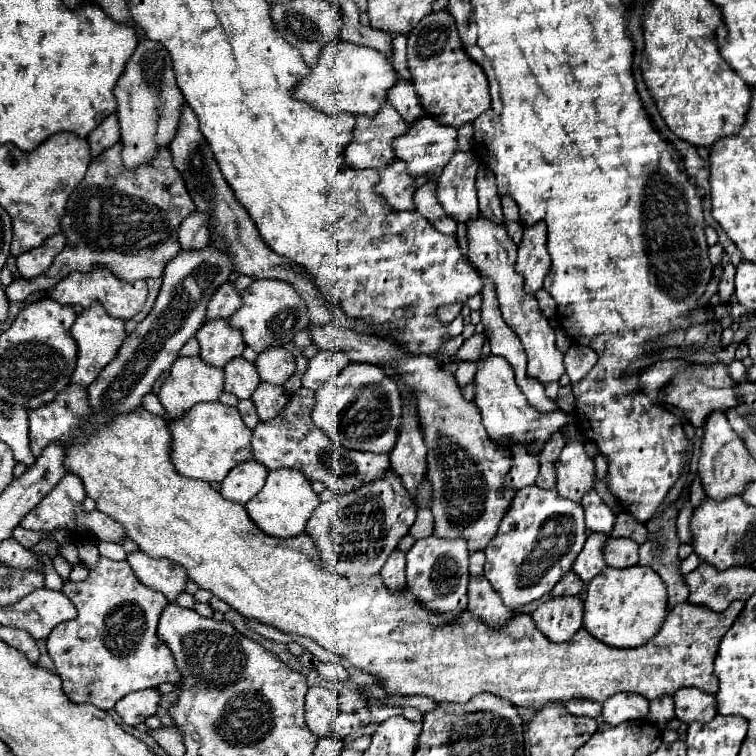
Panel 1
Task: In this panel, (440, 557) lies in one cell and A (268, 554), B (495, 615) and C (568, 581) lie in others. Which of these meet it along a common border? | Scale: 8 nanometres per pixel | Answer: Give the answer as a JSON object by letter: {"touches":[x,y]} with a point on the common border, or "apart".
{"A":{"touches":[430,608]},"B":{"touches":[467,592]},"C":"apart"}

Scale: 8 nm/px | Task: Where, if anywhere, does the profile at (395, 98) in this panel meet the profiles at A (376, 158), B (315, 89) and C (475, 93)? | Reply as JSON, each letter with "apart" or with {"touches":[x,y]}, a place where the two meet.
{"A":{"touches":[396,111]},"B":{"touches":[390,86]},"C":{"touches":[418,97]}}

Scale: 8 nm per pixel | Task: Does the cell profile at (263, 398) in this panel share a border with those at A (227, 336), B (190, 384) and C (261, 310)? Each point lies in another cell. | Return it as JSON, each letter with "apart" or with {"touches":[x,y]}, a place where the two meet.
{"A":"apart","B":"apart","C":"apart"}

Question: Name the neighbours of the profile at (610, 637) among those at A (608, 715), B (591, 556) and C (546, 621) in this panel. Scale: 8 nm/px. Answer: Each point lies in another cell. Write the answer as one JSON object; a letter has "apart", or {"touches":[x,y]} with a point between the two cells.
{"A":"apart","B":{"touches":[594,577]},"C":{"touches":[582,610]}}

